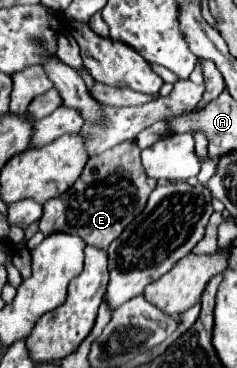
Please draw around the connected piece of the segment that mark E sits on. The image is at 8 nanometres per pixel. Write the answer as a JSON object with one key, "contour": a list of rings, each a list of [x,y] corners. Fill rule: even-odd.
{"contour":[[[136,140],[122,142],[112,150],[90,158],[70,192],[66,192],[66,196],[60,196],[58,200],[48,200],[44,204],[44,214],[38,228],[44,236],[50,236],[54,232],[76,234],[88,246],[106,250],[122,234],[122,230],[142,212],[154,188],[156,180],[146,176]]]}

